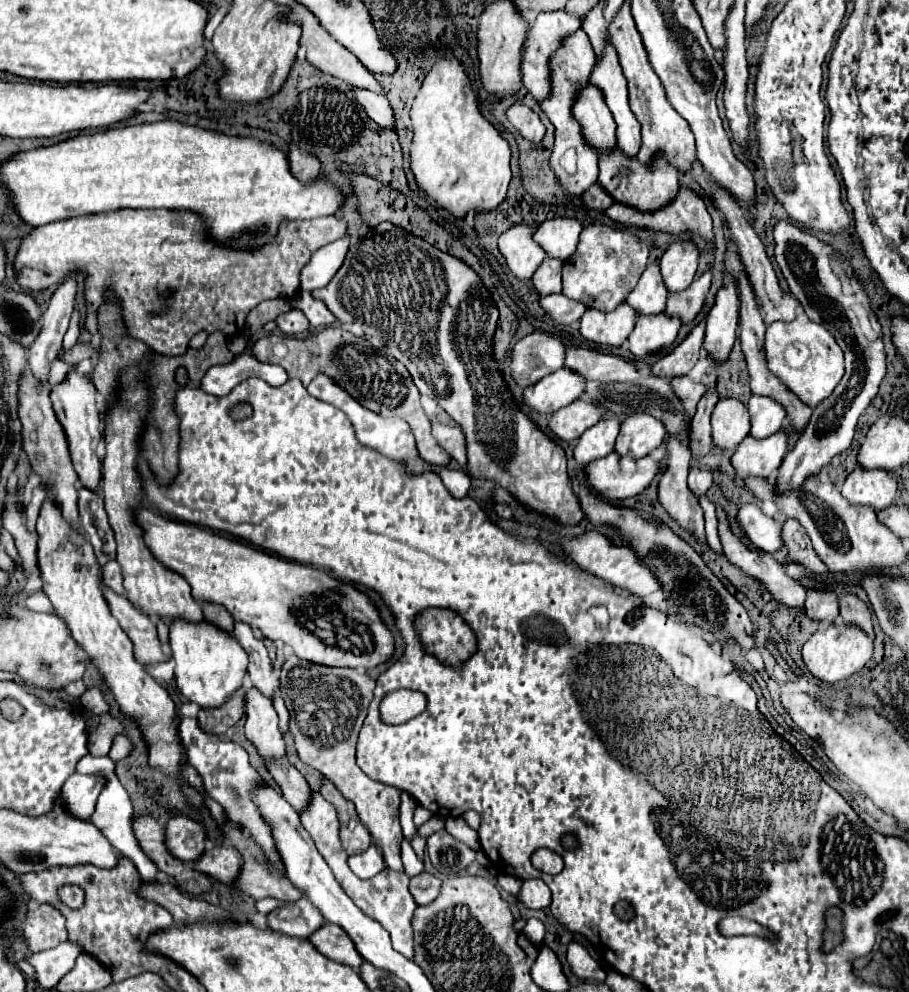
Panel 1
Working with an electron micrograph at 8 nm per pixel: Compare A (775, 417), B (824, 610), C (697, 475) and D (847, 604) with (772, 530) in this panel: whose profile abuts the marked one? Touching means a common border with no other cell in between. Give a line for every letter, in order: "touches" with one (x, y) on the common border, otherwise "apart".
A: apart
B: apart
C: apart
D: apart

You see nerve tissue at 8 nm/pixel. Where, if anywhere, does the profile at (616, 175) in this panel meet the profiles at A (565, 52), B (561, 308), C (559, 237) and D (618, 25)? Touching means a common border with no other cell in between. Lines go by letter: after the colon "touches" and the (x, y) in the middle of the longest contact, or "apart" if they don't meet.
A: touches (598, 167)
B: apart
C: apart
D: touches (659, 154)

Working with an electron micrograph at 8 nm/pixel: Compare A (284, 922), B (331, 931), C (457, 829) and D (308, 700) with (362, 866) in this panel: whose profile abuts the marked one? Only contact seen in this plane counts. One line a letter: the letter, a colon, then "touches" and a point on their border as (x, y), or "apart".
A: apart
B: apart
C: apart
D: touches (381, 853)

